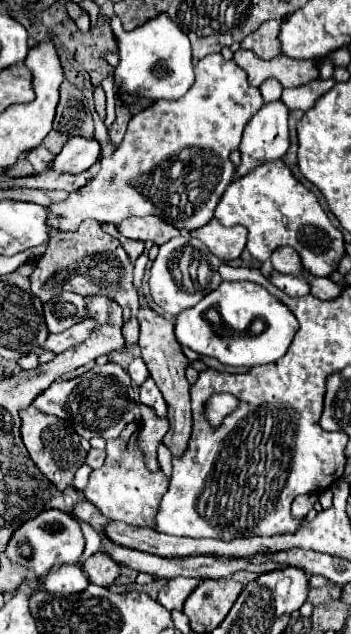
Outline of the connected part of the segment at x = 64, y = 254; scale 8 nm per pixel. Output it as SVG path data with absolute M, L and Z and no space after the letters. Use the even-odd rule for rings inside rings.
M87 219L73 233L57 233L51 237L45 253L37 259L35 271L29 277L31 291L41 299L49 301L57 297L57 293L71 291L83 297L109 297L117 301L125 309L125 347L133 345L139 337L139 299L137 289L133 287L133 263L121 243L105 233L101 225L93 219Z

